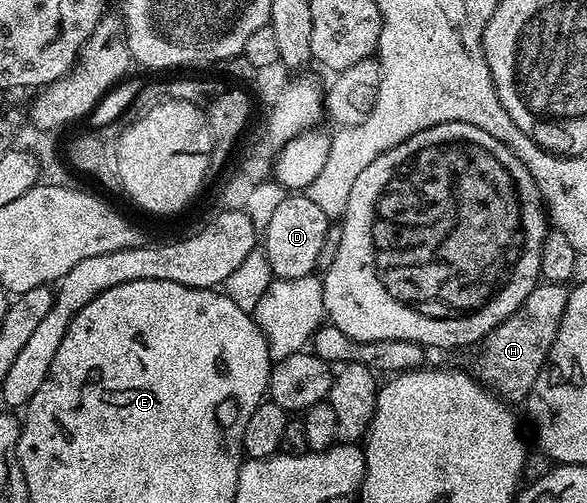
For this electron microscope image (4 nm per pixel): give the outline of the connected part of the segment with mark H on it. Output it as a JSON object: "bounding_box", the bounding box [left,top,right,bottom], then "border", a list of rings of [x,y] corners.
{"bounding_box":[482,282,568,404],"border":[[[540,282],[529,293],[527,300],[483,340],[482,382],[508,404],[522,404],[533,389],[557,337],[568,294],[568,288],[562,283]]]}

